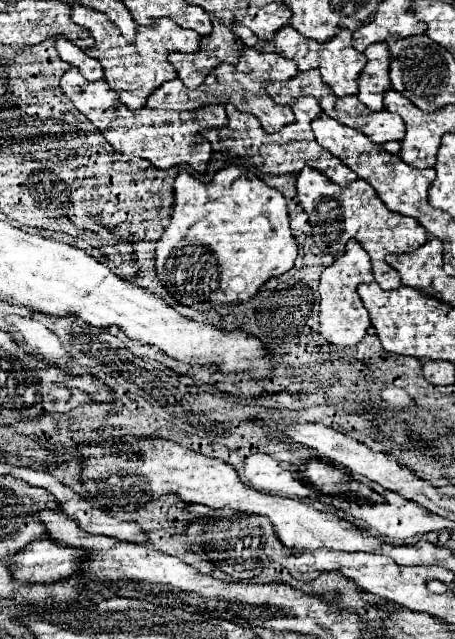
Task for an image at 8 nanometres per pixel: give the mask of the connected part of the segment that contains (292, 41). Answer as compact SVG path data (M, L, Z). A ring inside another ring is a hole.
M232 24L230 26L232 32L250 48L258 50L258 52L278 52L284 54L284 58L290 58L298 64L300 72L306 70L314 70L314 68L322 68L322 78L324 82L332 88L332 92L342 98L342 96L350 96L350 94L358 94L358 78L366 66L366 56L358 50L352 48L352 32L350 30L342 30L338 36L334 36L330 42L312 42L308 38L302 38L302 34L298 34L292 26L284 26L282 30L278 30L276 40L272 42L260 42L258 38L254 38L254 32L248 30L242 24Z

